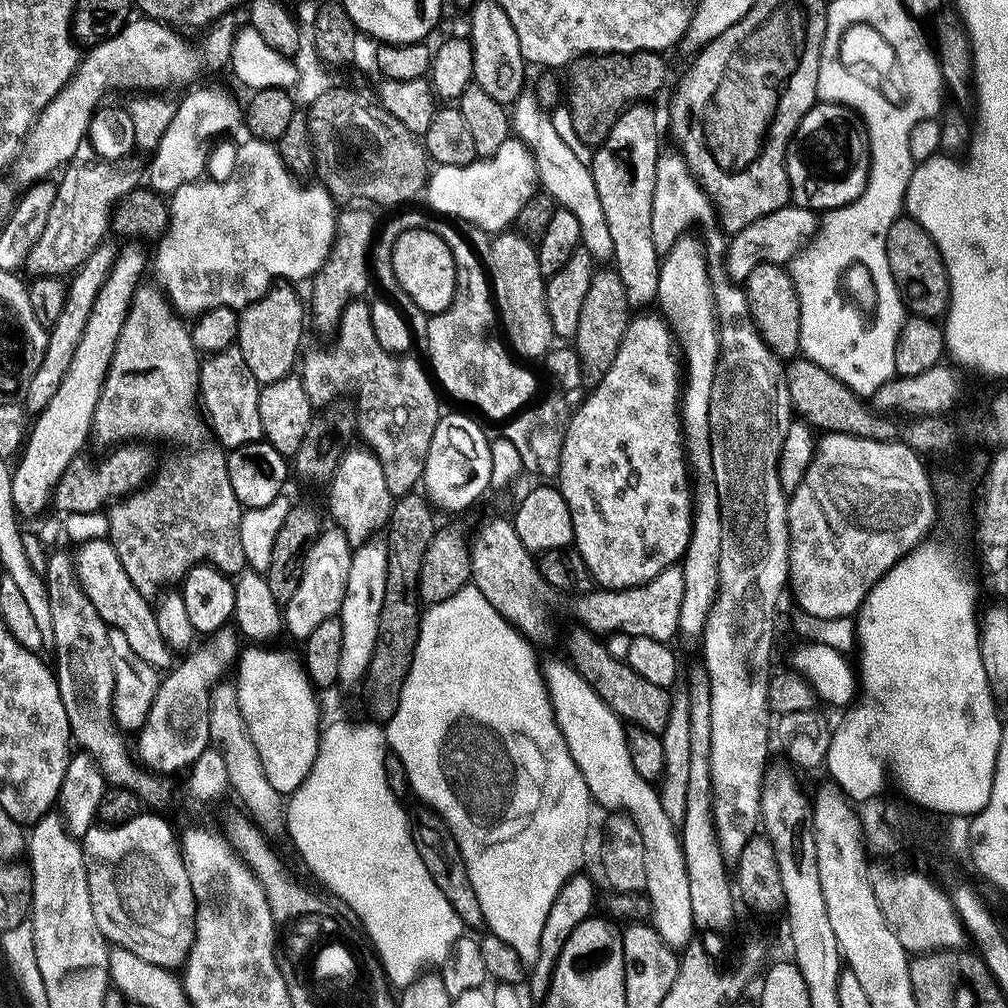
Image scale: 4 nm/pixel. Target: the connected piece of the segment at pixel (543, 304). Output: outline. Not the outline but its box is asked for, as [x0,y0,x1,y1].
[486,230,556,357]

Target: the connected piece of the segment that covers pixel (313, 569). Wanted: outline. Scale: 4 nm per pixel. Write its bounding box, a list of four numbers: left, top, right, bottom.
[283,526,354,642]

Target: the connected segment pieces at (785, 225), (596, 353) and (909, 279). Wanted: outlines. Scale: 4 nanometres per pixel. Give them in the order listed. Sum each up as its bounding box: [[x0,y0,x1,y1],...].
[[728,206,818,281],[574,271,634,385],[888,218,952,321]]

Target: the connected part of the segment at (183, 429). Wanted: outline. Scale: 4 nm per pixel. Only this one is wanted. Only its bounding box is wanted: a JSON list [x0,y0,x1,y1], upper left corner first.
[93,373,247,599]

